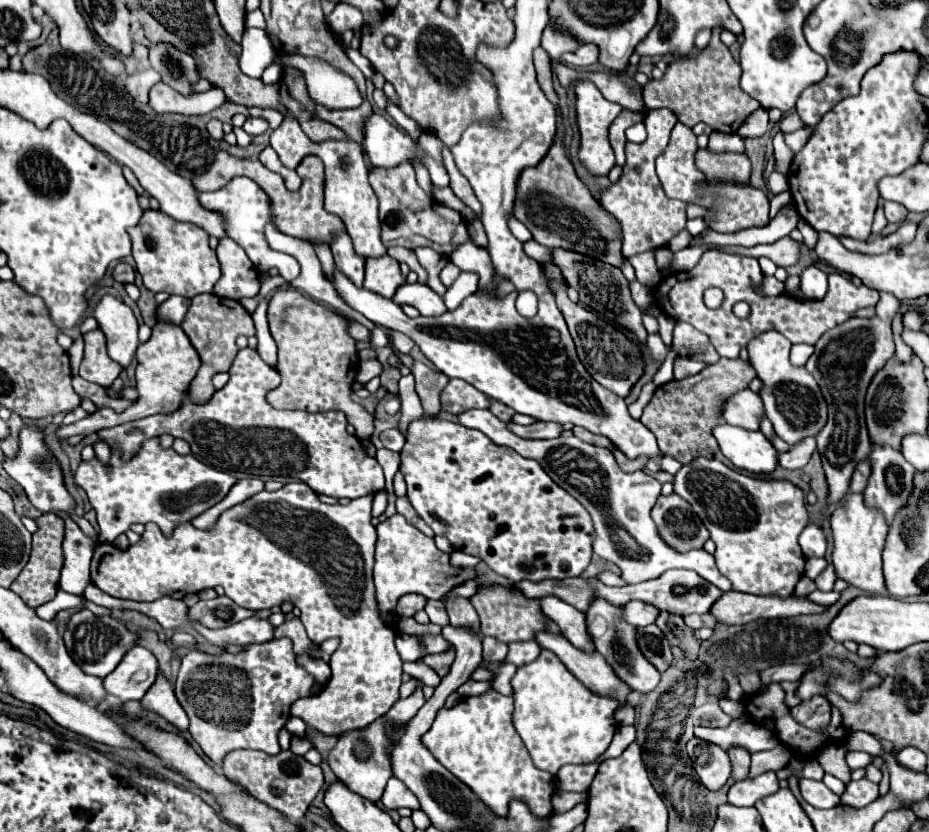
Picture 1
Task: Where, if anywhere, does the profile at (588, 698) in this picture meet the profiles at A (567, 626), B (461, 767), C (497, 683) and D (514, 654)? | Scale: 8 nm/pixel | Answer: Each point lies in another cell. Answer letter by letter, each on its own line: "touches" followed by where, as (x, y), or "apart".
A: apart
B: touches (524, 743)
C: touches (510, 680)
D: touches (530, 660)

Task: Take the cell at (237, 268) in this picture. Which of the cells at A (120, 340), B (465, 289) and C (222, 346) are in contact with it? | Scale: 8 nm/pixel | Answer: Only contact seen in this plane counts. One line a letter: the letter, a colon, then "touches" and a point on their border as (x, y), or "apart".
A: apart
B: apart
C: touches (226, 297)

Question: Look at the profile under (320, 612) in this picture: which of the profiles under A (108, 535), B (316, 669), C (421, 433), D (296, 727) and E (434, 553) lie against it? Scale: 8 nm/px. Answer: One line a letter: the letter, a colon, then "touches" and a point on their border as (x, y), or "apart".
A: touches (162, 530)
B: touches (330, 676)
C: apart
D: touches (302, 720)
E: touches (374, 584)

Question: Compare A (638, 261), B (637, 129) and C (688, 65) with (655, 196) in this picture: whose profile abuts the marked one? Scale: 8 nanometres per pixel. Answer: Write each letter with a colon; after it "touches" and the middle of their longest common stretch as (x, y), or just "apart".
A: touches (639, 253)
B: touches (646, 136)
C: touches (668, 109)

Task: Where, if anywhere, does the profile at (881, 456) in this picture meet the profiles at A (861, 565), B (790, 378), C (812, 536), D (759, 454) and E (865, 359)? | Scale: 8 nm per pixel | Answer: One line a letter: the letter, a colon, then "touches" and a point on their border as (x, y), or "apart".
A: touches (875, 507)
B: apart
C: apart
D: apart
E: touches (870, 450)

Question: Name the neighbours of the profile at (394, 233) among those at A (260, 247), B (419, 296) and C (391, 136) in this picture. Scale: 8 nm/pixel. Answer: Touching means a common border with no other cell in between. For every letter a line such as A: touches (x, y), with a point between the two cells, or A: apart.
A: apart
B: apart
C: touches (392, 167)

